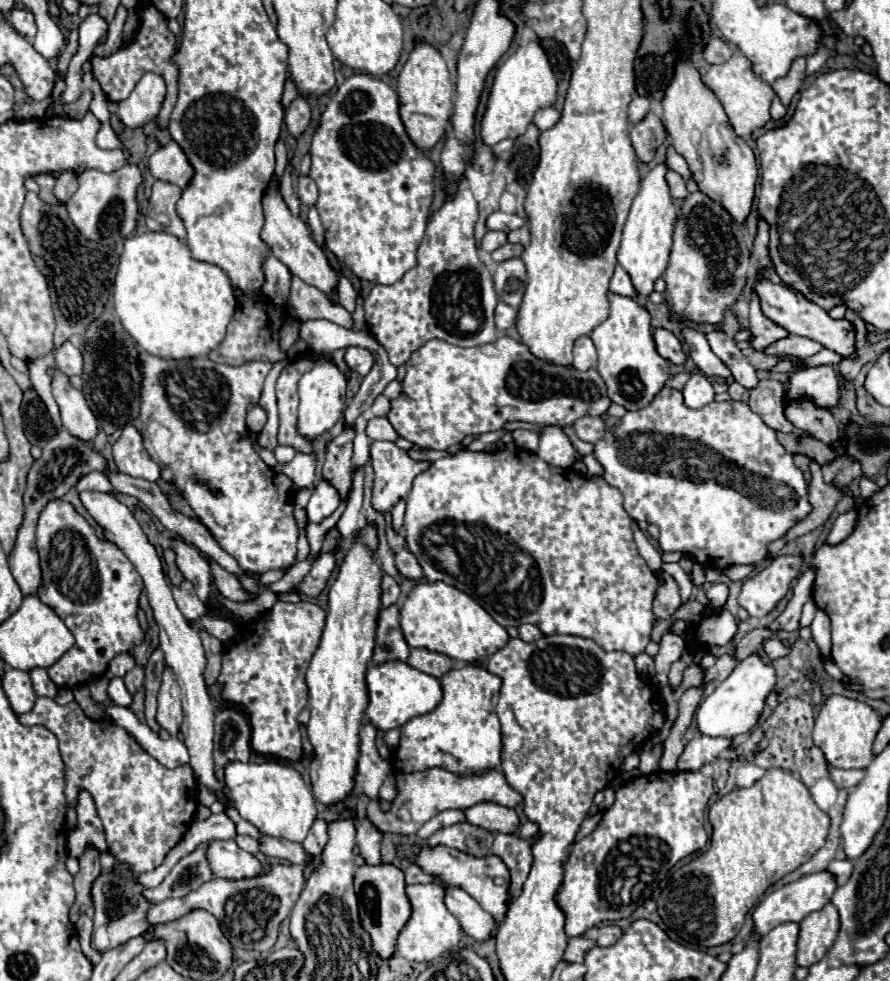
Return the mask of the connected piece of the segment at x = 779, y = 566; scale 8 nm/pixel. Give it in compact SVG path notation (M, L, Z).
M780 555L766 569L744 581L738 603L752 617L768 615L776 603L788 593L790 583L800 575L800 555Z

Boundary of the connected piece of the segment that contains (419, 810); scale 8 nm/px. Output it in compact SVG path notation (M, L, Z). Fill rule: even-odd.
M428 769L428 771L422 771L422 773L400 773L396 771L396 799L390 803L390 809L388 811L382 811L380 809L380 803L378 799L372 799L370 805L368 805L368 819L384 833L398 833L398 835L412 835L416 833L428 819L432 819L436 813L440 811L446 811L446 809L468 809L476 803L482 803L482 801L490 801L490 803L498 803L498 805L504 805L504 807L516 807L518 803L522 803L522 797L520 793L516 793L502 771L486 771L482 775L470 775L470 777L460 777L460 775L454 775L446 769ZM400 807L406 807L410 811L410 821L404 823L396 817L396 811Z

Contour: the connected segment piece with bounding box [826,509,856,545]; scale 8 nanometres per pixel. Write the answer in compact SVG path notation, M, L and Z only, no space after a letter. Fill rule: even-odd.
M856 509L838 515L838 519L834 521L832 531L830 531L826 543L828 543L828 545L838 545L838 543L842 543L842 541L854 531L854 525L856 525Z

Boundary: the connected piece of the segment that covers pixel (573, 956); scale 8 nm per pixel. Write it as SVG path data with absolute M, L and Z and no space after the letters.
M574 937L568 941L568 947L566 947L566 953L562 957L562 961L566 963L582 963L584 961L584 953L588 949L592 949L596 943L590 941L590 939L584 939L584 937Z

